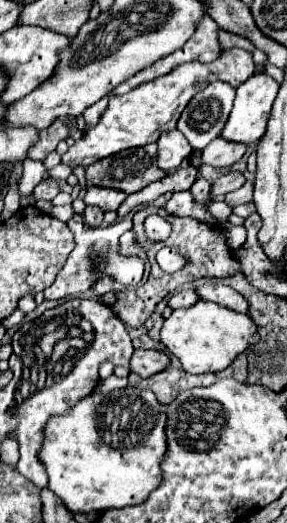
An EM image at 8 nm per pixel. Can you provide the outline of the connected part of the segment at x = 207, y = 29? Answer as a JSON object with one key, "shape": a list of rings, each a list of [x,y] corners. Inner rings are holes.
{"shape":[[[205,16],[199,22],[193,38],[189,38],[183,48],[179,48],[173,54],[157,60],[149,68],[137,72],[133,78],[121,82],[121,86],[117,86],[117,90],[113,90],[113,94],[125,94],[131,88],[135,88],[137,84],[143,84],[143,82],[149,82],[157,76],[163,76],[163,74],[171,72],[175,66],[185,64],[185,62],[213,62],[221,54],[219,32],[221,32],[221,28],[217,26],[217,22],[209,16]]]}

